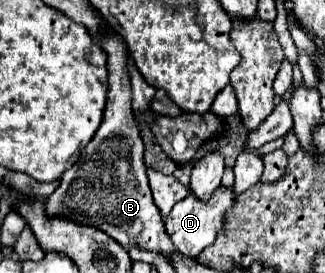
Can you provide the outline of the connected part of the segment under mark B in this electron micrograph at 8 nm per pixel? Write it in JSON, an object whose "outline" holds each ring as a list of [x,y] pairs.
{"outline":[[[112,34],[108,38],[102,38],[100,46],[108,54],[108,98],[106,98],[104,118],[102,118],[100,128],[92,136],[92,142],[88,142],[88,146],[84,148],[76,166],[68,168],[60,176],[60,184],[58,184],[56,192],[44,200],[46,216],[48,218],[66,218],[66,220],[72,220],[78,224],[98,228],[98,230],[106,232],[108,236],[112,236],[122,246],[128,246],[132,242],[132,244],[138,244],[138,246],[152,250],[152,252],[174,252],[172,240],[168,238],[168,234],[164,230],[162,216],[156,210],[156,204],[152,202],[152,192],[150,192],[148,178],[146,178],[146,166],[142,160],[144,144],[142,144],[140,130],[138,130],[134,114],[132,114],[130,78],[128,78],[128,72],[124,68],[126,66],[126,52],[124,52],[126,44],[122,42],[120,36]]]}

